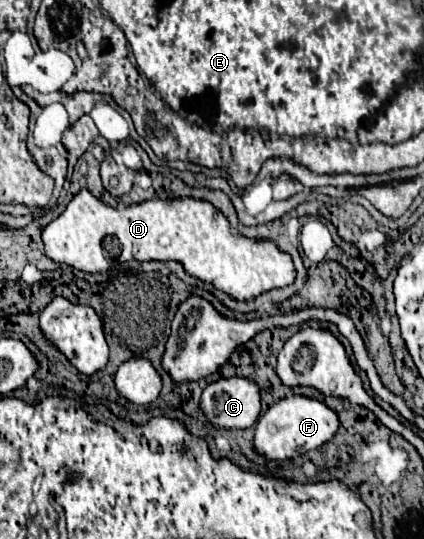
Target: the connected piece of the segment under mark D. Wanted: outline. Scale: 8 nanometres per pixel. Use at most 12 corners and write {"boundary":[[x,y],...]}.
{"boundary":[[82,188],[44,230],[84,272],[178,260],[236,300],[290,286],[292,256],[208,200],[112,208]]}

